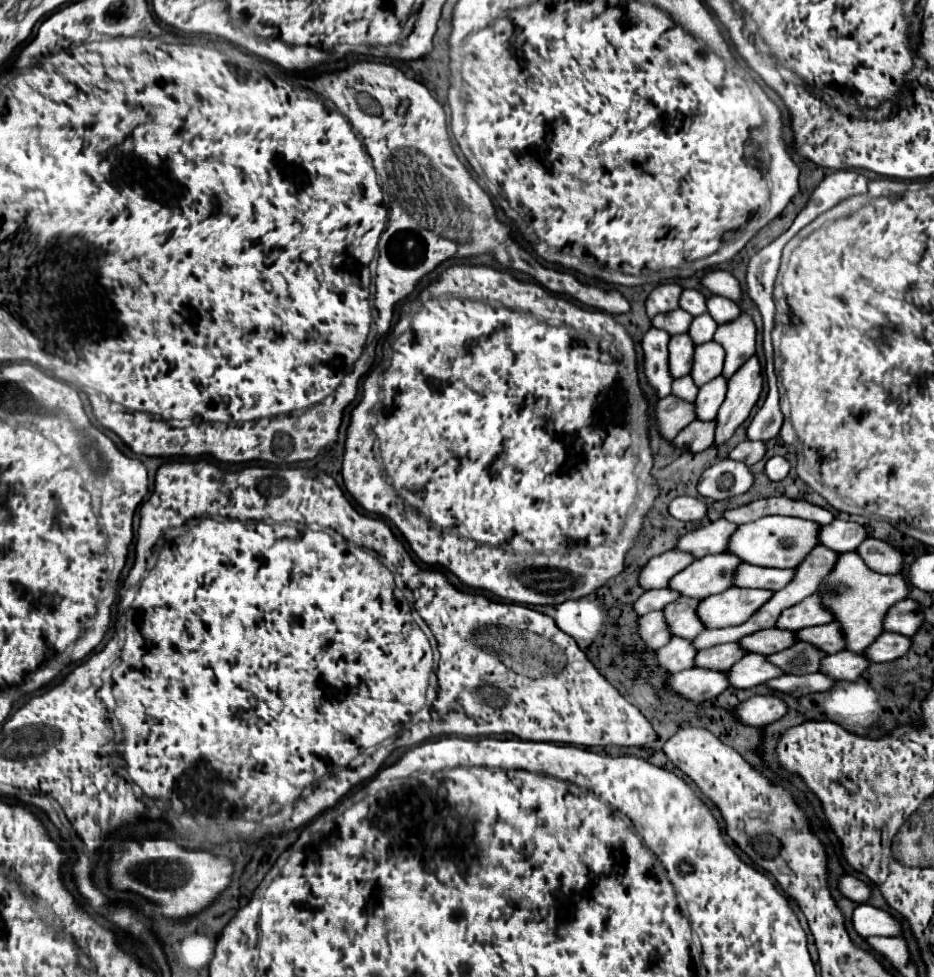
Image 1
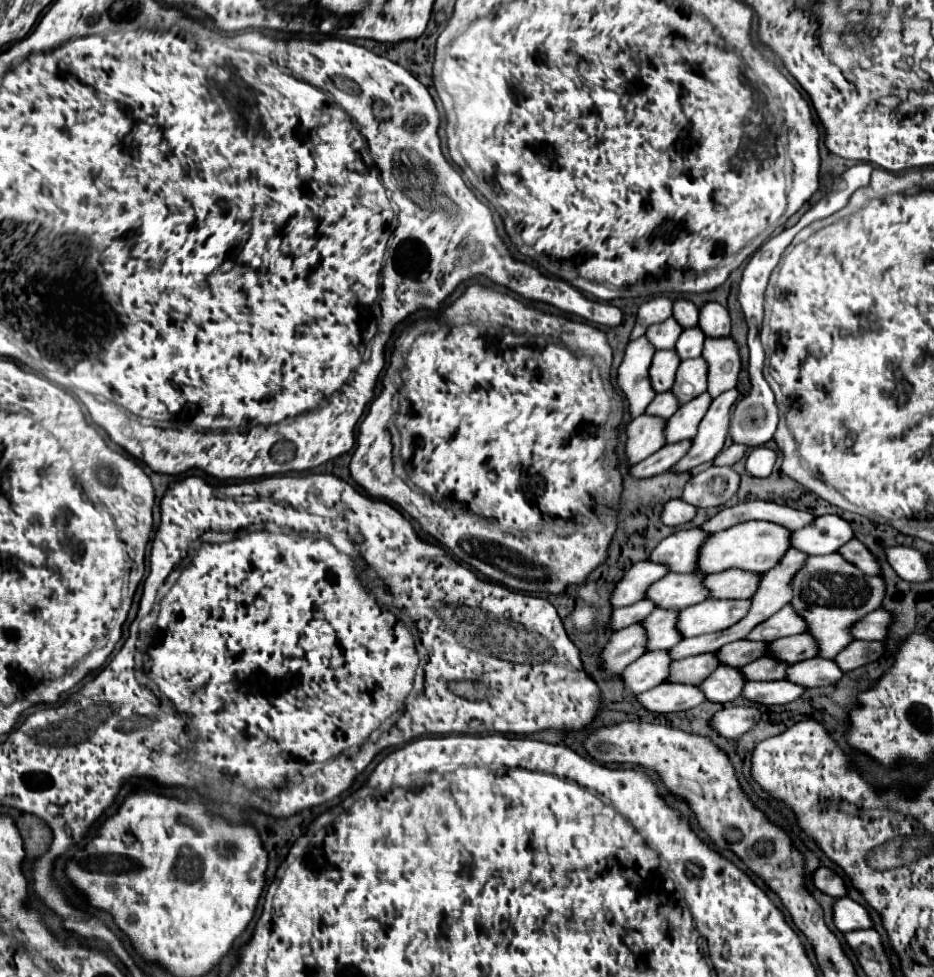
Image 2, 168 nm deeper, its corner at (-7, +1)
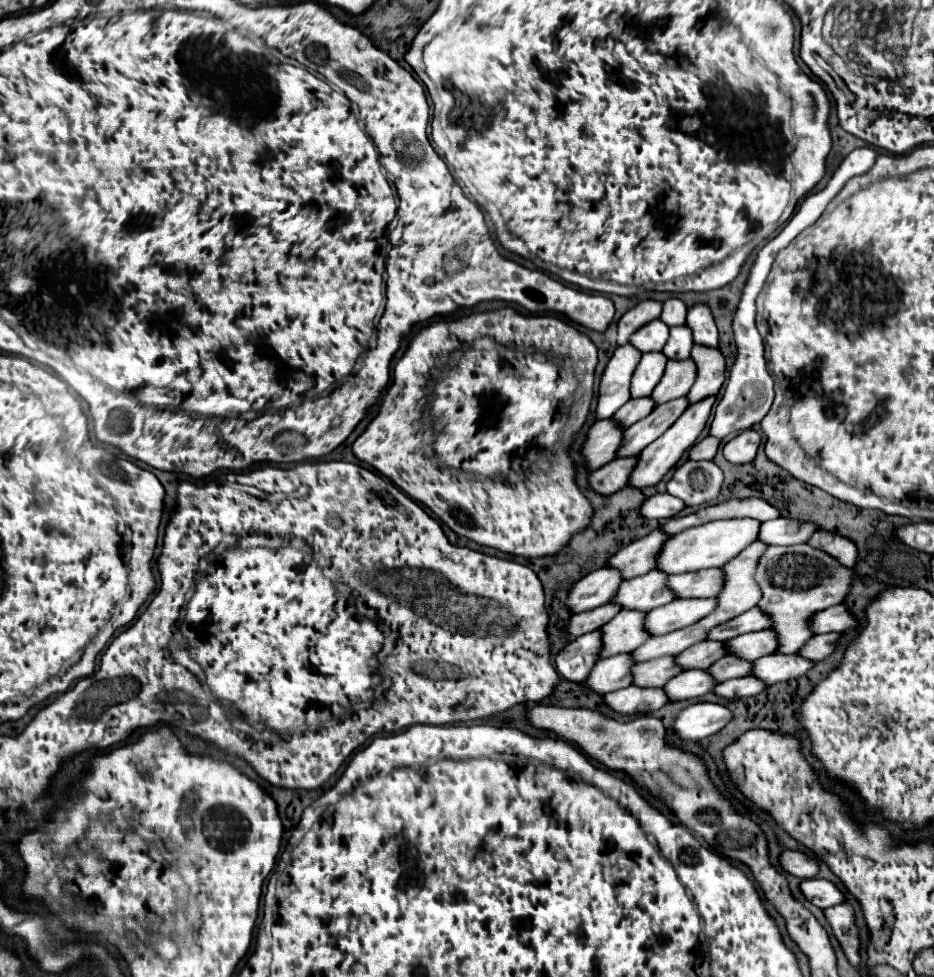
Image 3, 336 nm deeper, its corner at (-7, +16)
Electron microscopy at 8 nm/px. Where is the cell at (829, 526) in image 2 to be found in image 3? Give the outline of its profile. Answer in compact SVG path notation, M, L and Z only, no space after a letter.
M775 518L761 524L757 540L767 546L793 546L807 542L813 532L817 532L815 524L797 524L797 520Z

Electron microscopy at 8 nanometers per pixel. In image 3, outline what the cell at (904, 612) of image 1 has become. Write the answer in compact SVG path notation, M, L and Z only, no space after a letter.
M837 604L831 608L825 608L809 618L809 630L813 634L827 634L827 632L843 632L849 628L855 628L857 622L849 614L845 604Z

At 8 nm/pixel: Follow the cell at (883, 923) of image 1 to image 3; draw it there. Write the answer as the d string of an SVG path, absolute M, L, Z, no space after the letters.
M819 878L803 880L799 884L799 890L811 904L815 904L819 908L837 906L837 904L843 902L843 894L837 890L835 884L831 884L827 880L819 880Z

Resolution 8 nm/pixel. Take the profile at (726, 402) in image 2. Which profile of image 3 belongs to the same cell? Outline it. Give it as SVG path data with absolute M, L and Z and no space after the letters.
M711 396L711 398L705 398L705 400L697 402L697 404L691 404L691 406L681 414L681 418L677 418L677 422L669 428L669 432L661 434L653 444L649 444L649 448L645 448L645 452L639 454L639 460L637 460L635 468L633 468L633 472L631 472L627 484L633 486L633 488L639 488L639 490L641 490L641 488L647 488L647 486L657 486L657 484L663 480L663 476L679 462L679 458L683 456L683 452L685 452L687 448L691 448L691 446L697 442L699 434L703 432L703 428L705 428L705 424L707 424L707 418L709 418L709 414L711 414L713 404L715 404L715 398L713 398L713 396Z

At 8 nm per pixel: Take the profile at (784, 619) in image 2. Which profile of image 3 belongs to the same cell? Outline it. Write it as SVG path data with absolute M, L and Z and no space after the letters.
M751 608L749 612L727 620L715 628L709 630L707 640L715 640L715 642L725 642L731 640L735 636L747 634L747 632L757 632L757 630L765 630L769 626L769 618L759 610L759 608Z

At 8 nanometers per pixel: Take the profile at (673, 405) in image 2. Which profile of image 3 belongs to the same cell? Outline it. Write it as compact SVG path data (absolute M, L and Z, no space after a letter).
M639 398L639 400L629 400L619 412L615 412L613 420L621 426L621 428L629 428L631 424L635 424L637 420L645 418L651 410L655 408L651 398Z

